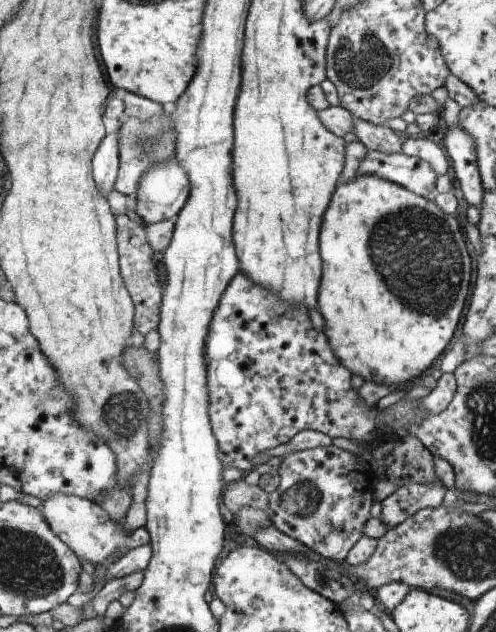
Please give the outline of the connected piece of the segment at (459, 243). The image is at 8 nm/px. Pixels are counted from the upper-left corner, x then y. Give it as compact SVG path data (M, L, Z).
M361 175L349 182L338 184L328 212L325 213L320 234L320 251L324 269L318 294L318 310L324 318L323 331L329 339L332 349L340 361L352 371L352 374L361 376L365 381L387 385L395 390L409 387L415 384L421 374L425 374L435 364L435 360L447 350L447 346L451 344L451 340L459 328L459 322L461 322L463 310L465 310L465 302L467 302L467 296L471 290L473 264L471 264L471 254L469 254L465 237L457 218L446 213L435 199L422 197L399 184L375 175Z

